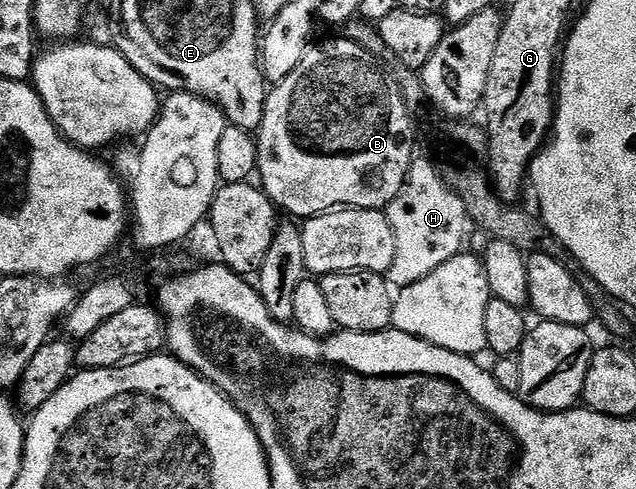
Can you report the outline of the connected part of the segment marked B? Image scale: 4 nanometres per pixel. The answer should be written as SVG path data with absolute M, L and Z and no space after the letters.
M340 37L336 43L331 43L327 47L331 55L324 59L308 58L289 77L285 77L280 83L274 84L270 88L263 121L257 132L257 142L259 144L259 166L257 168L258 178L263 178L261 182L262 190L267 192L271 202L276 208L288 211L288 216L299 221L306 221L313 215L322 215L324 211L334 211L336 209L362 209L374 211L376 209L386 209L391 202L401 194L407 174L410 173L411 162L416 158L415 152L415 127L411 124L411 111L407 108L407 103L403 100L403 91L390 79L379 60L364 49L352 43L346 37Z

